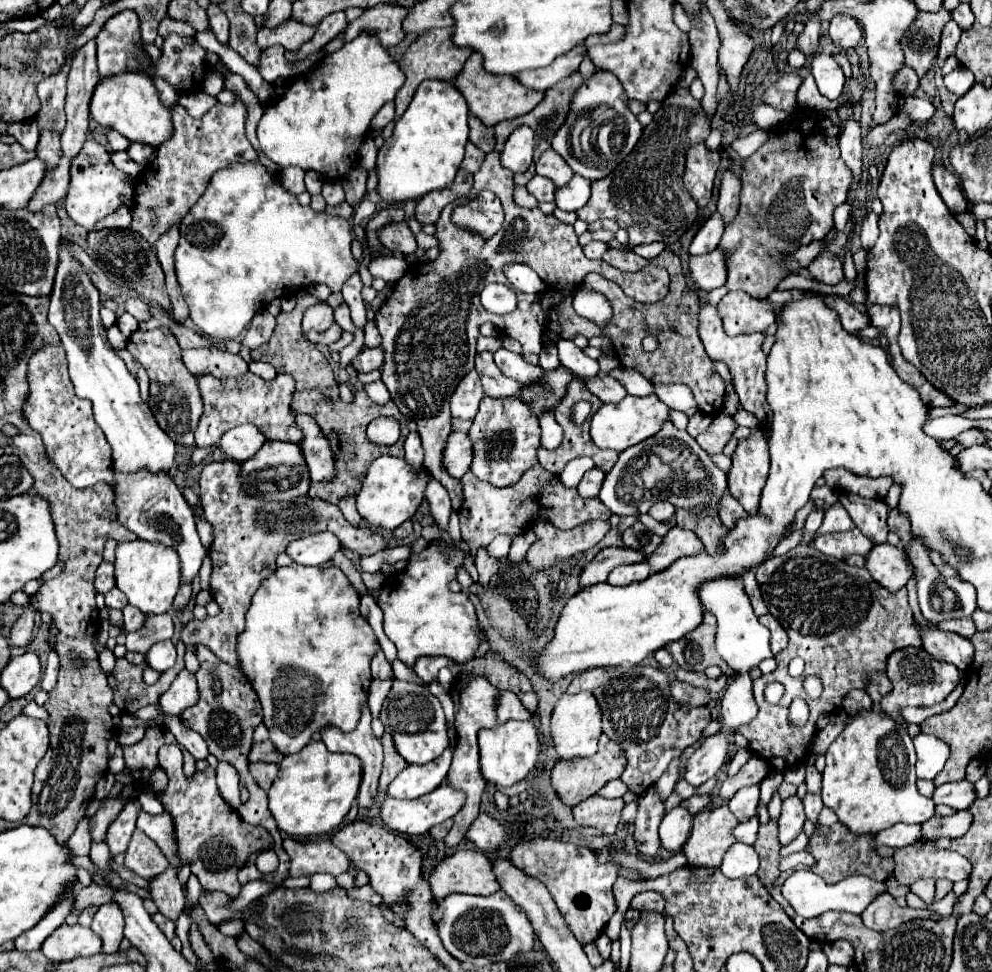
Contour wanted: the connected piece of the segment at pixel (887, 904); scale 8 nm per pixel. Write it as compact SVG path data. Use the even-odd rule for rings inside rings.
M883 893L873 901L861 915L865 927L873 931L887 931L895 929L901 923L907 923L911 919L937 919L941 917L937 911L931 909L913 909L913 907L899 907L895 899L889 893Z

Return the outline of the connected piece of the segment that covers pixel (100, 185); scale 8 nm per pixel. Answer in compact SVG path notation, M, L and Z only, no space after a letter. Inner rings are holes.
M85 141L81 153L73 159L71 167L71 187L65 197L65 209L69 217L77 223L87 227L89 231L95 223L123 205L133 205L133 177L113 167L107 149L97 141Z

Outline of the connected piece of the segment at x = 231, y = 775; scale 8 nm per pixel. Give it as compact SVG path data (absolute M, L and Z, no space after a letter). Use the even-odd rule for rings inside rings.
M219 763L219 767L217 767L217 785L219 785L221 797L231 807L237 809L241 805L241 801L239 801L239 775L229 763Z

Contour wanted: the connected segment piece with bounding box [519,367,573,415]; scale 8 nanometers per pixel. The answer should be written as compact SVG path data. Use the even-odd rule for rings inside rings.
M557 367L555 371L547 371L545 379L541 383L527 385L519 397L529 403L535 415L539 415L545 409L555 409L557 403L563 399L567 383L571 381L571 371L567 367Z

